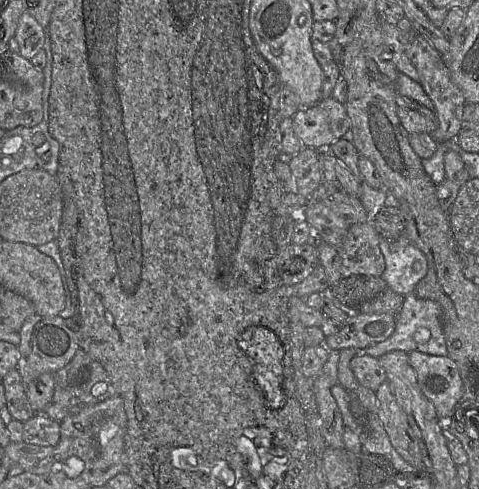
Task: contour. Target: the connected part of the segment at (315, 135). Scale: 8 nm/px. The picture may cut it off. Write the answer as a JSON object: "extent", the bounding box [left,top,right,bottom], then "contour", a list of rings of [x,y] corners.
{"extent":[292,96,349,150],"contour":[[[333,96],[313,106],[301,106],[292,117],[293,130],[305,147],[326,150],[335,141],[349,137],[346,107]]]}

